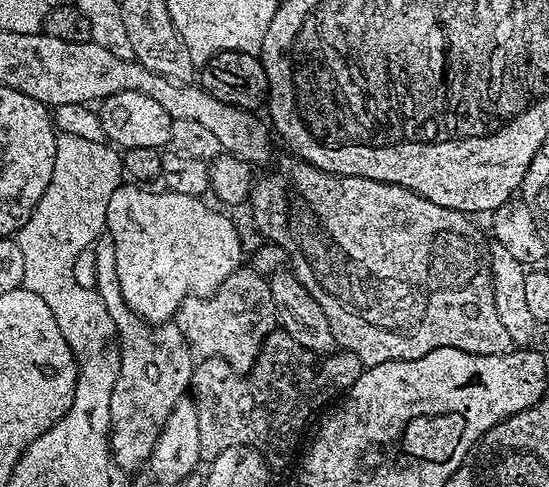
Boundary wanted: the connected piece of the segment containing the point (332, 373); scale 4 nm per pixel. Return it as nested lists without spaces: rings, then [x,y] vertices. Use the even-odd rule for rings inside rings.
[[[280,328],[273,329],[273,331],[271,331],[271,333],[267,336],[267,340],[261,346],[261,351],[255,360],[255,364],[248,372],[240,374],[236,370],[231,370],[228,364],[221,358],[201,358],[193,368],[191,397],[193,399],[193,403],[195,404],[195,408],[197,409],[197,415],[199,416],[199,452],[201,453],[202,459],[212,460],[213,458],[219,456],[225,448],[230,448],[231,445],[249,445],[253,446],[257,450],[260,450],[265,455],[268,459],[270,467],[272,467],[274,471],[283,469],[289,462],[288,454],[296,452],[297,445],[301,442],[301,429],[308,424],[309,417],[311,417],[312,414],[320,408],[320,406],[327,405],[326,407],[328,407],[334,399],[338,396],[344,395],[345,391],[351,388],[351,384],[355,384],[355,380],[359,380],[362,369],[363,367],[361,361],[359,360],[359,356],[355,356],[350,350],[330,352],[319,360],[318,355],[314,354],[311,350],[305,350],[302,348],[302,346],[297,343],[297,341],[295,341],[295,339],[293,339],[286,330],[282,330]]]

